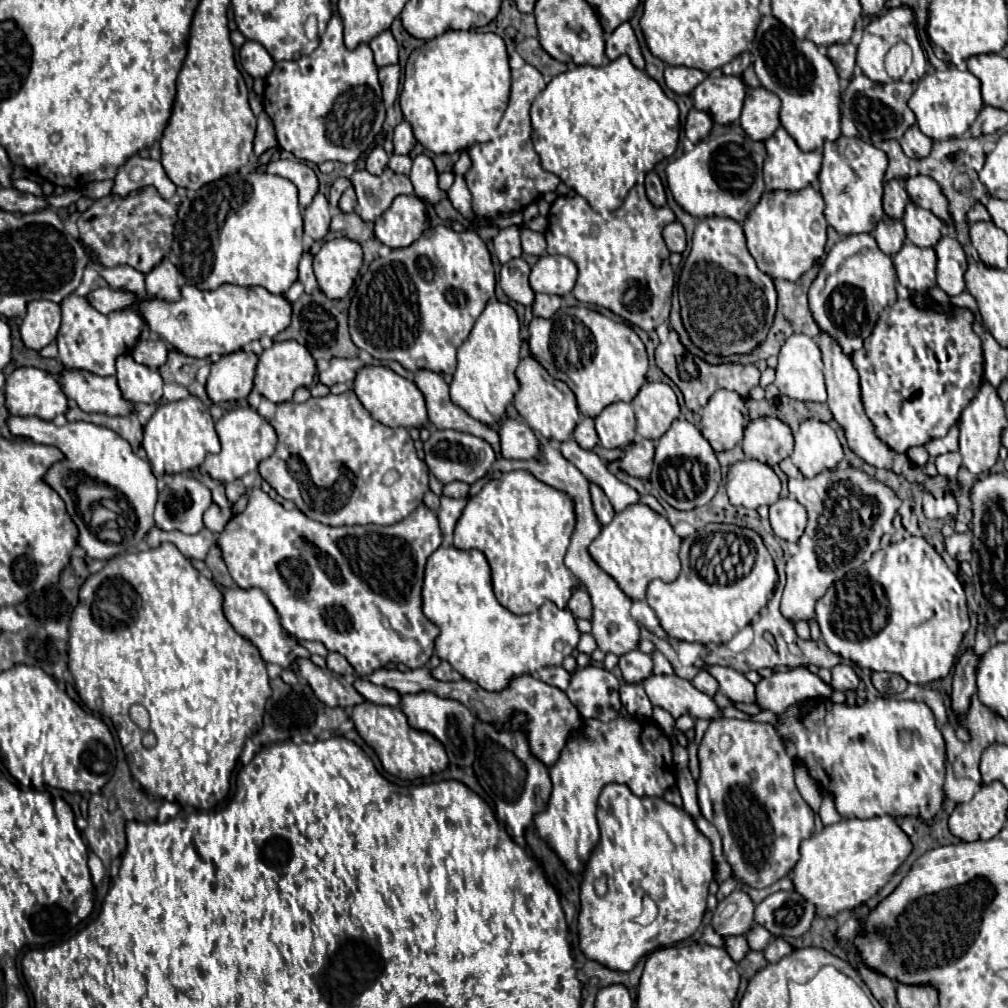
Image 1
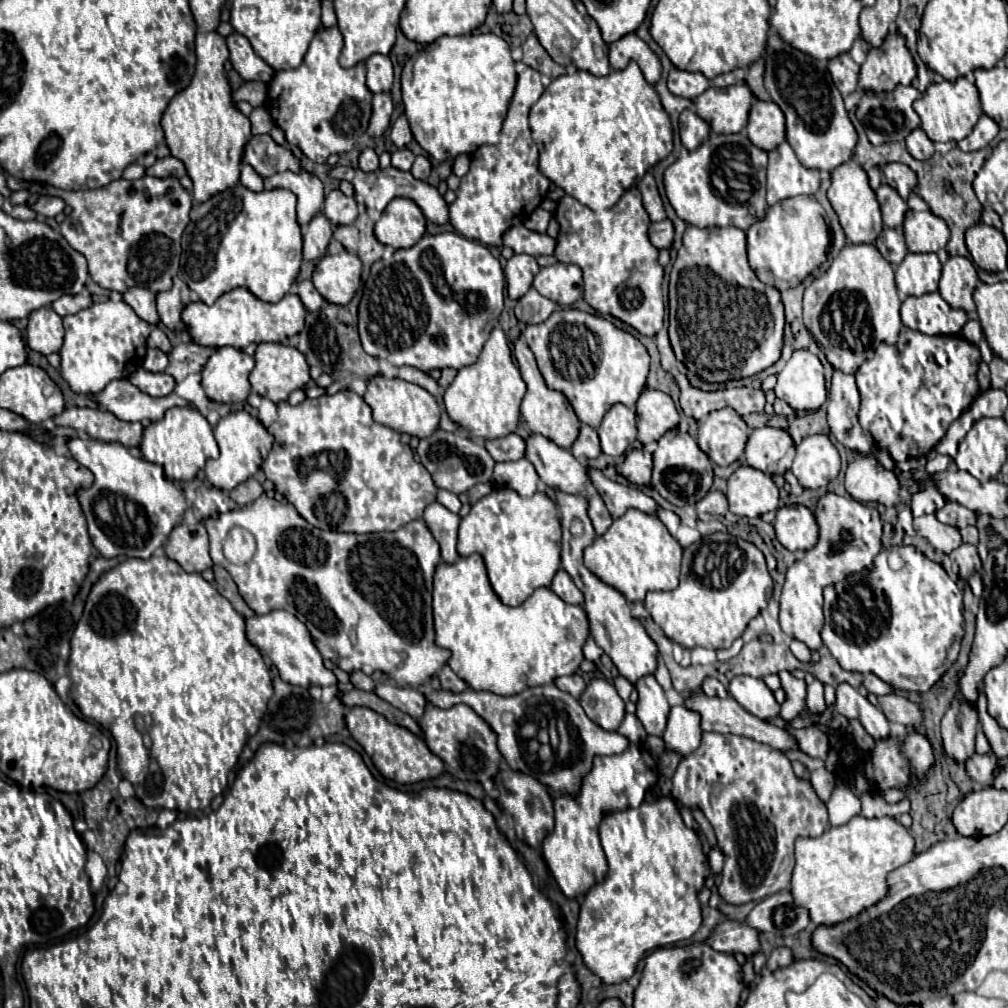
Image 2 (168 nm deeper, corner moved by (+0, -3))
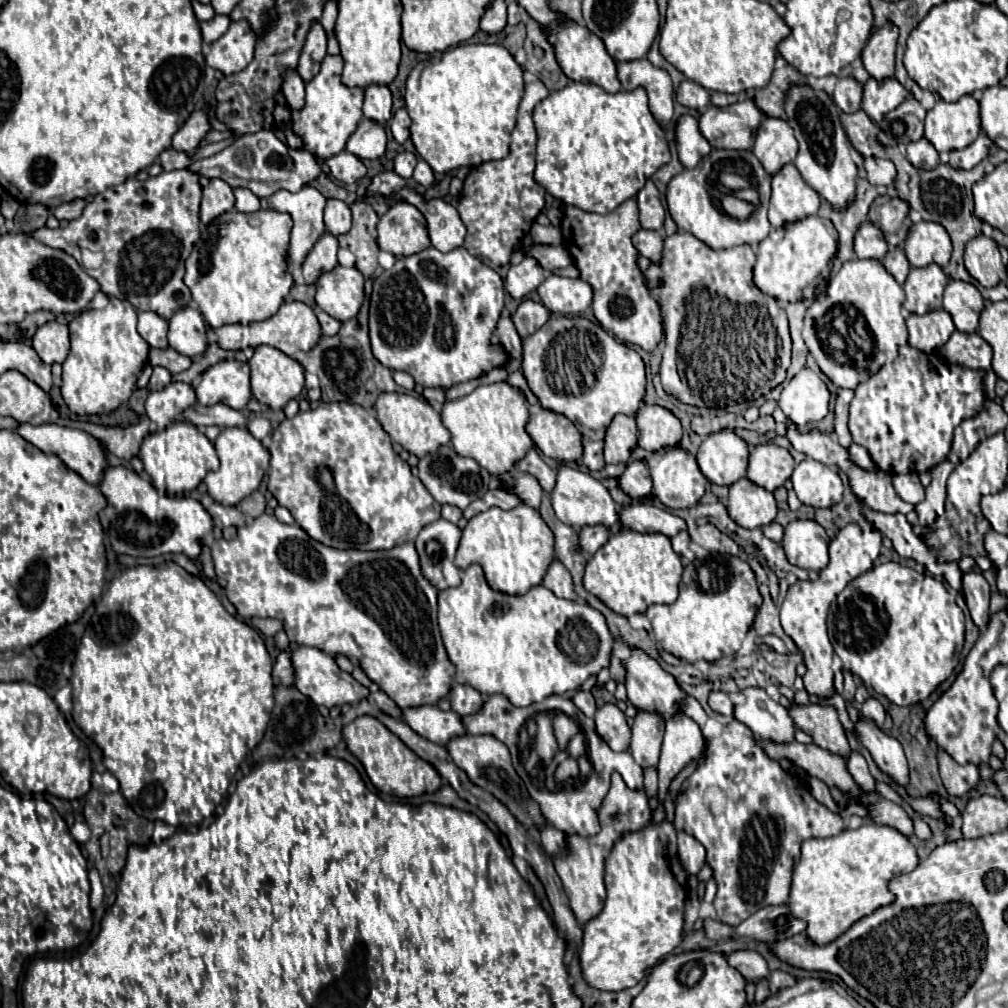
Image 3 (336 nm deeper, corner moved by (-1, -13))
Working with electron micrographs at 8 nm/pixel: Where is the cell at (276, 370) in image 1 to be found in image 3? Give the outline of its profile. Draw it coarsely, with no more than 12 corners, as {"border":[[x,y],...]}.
{"border":[[260,345],[250,359],[252,395],[282,409],[304,389],[304,369]]}

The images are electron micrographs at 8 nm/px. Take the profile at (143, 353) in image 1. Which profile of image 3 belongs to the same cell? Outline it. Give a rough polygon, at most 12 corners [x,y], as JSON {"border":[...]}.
{"border":[[154,367],[148,389],[162,389],[170,383],[170,371]]}

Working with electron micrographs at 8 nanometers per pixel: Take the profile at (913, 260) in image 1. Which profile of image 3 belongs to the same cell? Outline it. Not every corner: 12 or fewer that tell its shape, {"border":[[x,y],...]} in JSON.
{"border":[[930,263],[912,267],[904,283],[904,309],[928,313],[942,307],[948,285]]}

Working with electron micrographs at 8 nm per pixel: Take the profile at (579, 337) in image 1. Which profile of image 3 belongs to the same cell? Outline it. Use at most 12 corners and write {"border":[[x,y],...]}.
{"border":[[582,317],[524,341],[542,407],[584,439],[634,417],[642,357]]}

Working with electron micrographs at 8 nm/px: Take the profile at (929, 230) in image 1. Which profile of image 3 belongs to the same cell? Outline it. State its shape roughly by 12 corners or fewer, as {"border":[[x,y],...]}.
{"border":[[940,223],[910,227],[904,251],[912,267],[946,265],[952,243]]}

